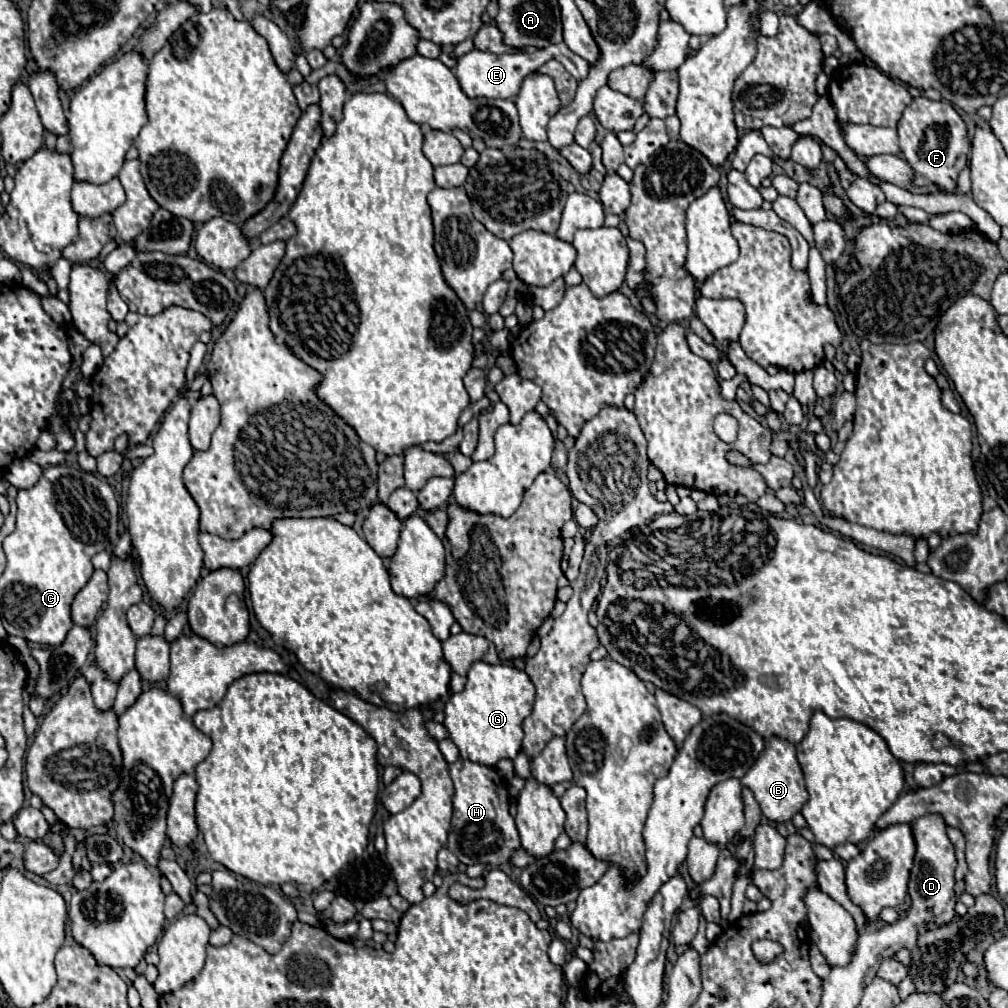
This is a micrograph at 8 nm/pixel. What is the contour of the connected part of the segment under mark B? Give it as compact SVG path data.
M771 738L769 740L769 746L767 750L757 758L757 762L751 766L751 770L741 778L741 784L747 786L753 794L755 794L755 800L759 802L761 806L761 812L773 822L773 824L779 824L779 822L789 822L797 812L801 812L803 804L809 800L809 794L805 790L805 778L803 778L803 772L801 772L801 766L797 762L797 756L795 756L795 746L787 740L781 740L781 738Z

